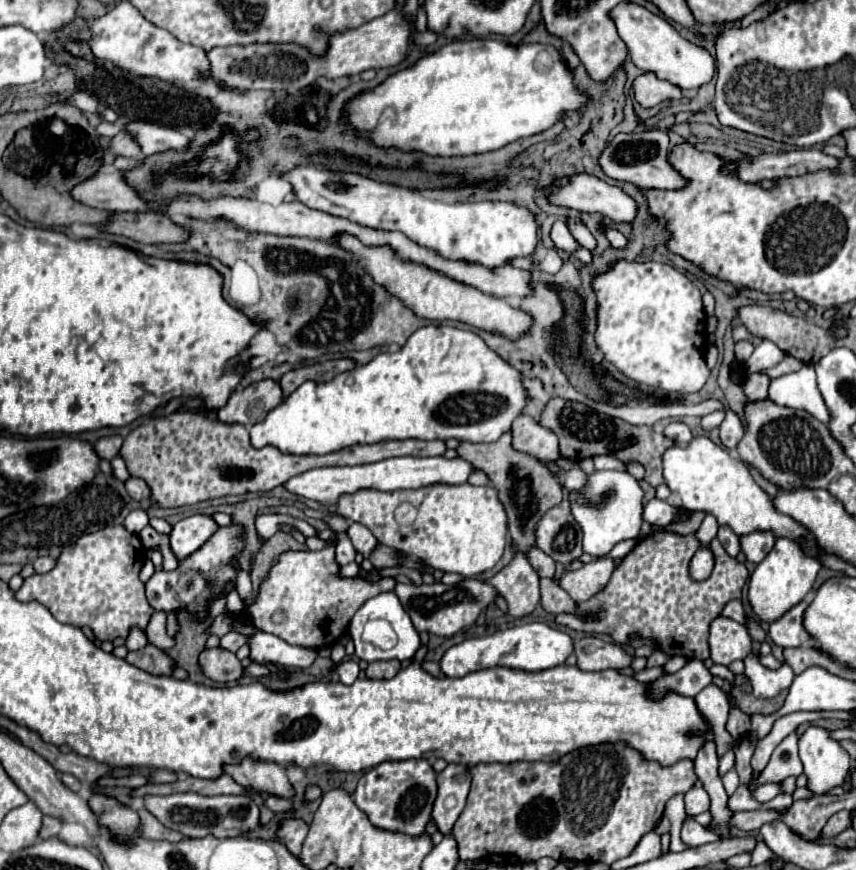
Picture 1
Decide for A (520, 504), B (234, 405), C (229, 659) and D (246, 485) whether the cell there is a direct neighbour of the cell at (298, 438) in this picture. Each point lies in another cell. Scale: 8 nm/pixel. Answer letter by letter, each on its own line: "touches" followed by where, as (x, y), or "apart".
A: touches (484, 442)
B: touches (267, 413)
C: apart
D: touches (336, 450)

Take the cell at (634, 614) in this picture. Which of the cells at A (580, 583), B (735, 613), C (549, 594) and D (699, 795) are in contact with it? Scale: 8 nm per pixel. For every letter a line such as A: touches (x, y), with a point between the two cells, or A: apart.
A: touches (598, 590)
B: touches (727, 602)
C: touches (568, 612)
D: apart

